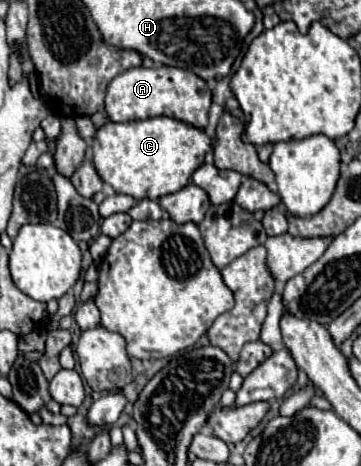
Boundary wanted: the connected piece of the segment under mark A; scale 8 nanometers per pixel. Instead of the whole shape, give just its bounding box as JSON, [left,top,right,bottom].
[106,66,212,128]

